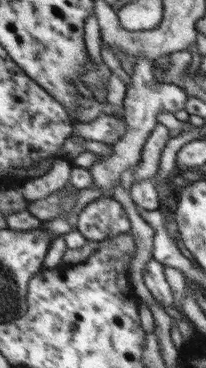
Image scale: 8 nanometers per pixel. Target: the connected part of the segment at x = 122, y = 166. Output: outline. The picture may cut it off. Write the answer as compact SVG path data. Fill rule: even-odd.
M142 56L135 60L135 71L130 77L131 84L126 90L126 98L124 99L124 121L126 124L125 134L121 135L111 146L109 154L102 155L97 159L93 166L90 166L93 177L93 188L101 190L111 190L121 180L121 174L125 170L129 170L131 166L138 164L142 159L142 150L145 141L158 125L157 114L159 112L175 113L185 110L185 104L189 99L184 89L180 87L164 87L153 76L155 64L153 60L149 60Z

